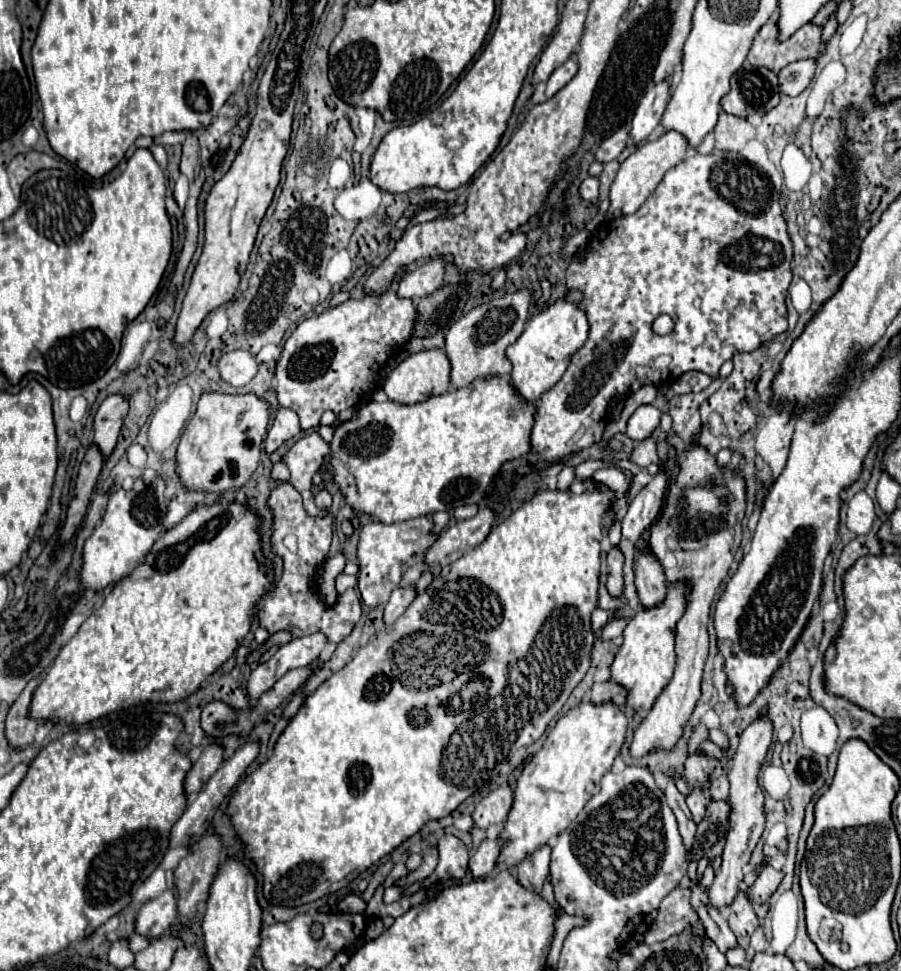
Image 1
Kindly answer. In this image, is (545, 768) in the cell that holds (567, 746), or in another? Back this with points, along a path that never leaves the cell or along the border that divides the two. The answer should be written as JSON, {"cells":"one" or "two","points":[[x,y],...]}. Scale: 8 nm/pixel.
{"cells":"one","points":[[555,760]]}

